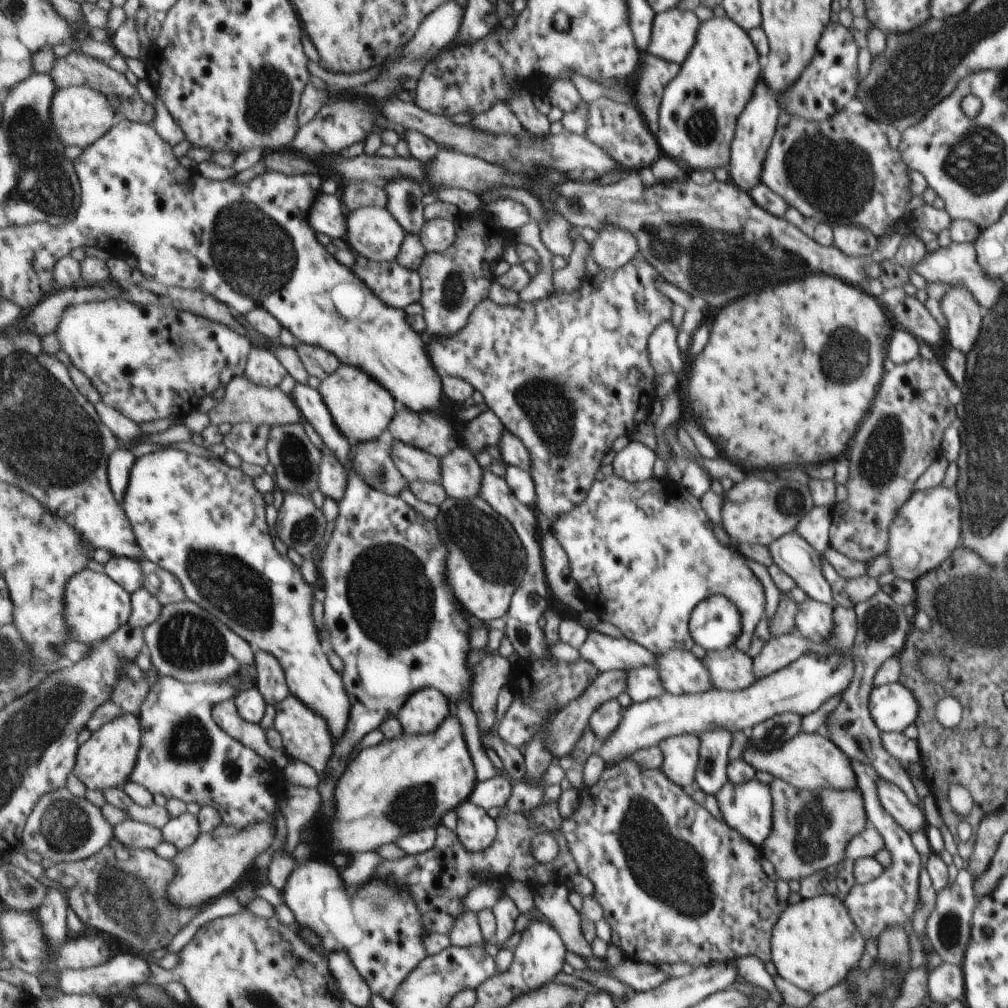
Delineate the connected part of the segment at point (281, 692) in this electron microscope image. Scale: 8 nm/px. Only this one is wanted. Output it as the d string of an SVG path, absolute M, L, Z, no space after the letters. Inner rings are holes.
M259 650L255 654L257 655L255 663L258 671L256 686L262 691L267 704L274 707L291 693L285 670L271 652Z

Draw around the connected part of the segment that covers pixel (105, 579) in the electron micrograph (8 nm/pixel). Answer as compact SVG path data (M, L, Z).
M83 570L67 584L66 616L71 639L85 644L99 644L130 623L134 596L105 572Z

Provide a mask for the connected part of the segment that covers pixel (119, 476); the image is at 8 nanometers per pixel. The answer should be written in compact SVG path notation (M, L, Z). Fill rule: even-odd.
M121 446L115 450L108 463L108 480L111 490L119 502L125 500L125 492L129 488L132 469L135 464L136 458L133 450Z

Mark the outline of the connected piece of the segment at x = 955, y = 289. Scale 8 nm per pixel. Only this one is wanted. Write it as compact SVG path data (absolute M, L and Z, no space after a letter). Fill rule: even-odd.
M949 286L941 301L945 316L945 336L951 349L967 354L979 334L982 309L969 290L963 286Z

